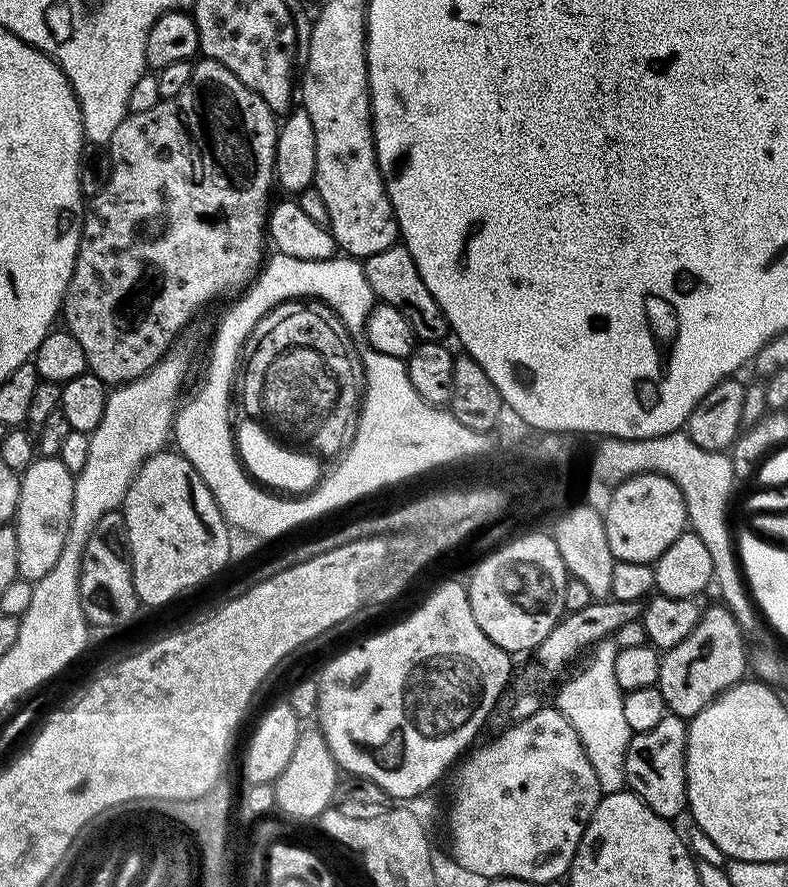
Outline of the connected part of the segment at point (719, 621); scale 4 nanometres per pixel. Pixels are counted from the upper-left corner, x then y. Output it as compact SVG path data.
M705 607L698 626L694 626L694 630L690 630L690 634L682 638L678 646L667 649L661 655L658 687L668 712L685 718L697 716L723 692L741 683L750 668L750 652L744 649L744 639L744 629L738 626L728 608Z

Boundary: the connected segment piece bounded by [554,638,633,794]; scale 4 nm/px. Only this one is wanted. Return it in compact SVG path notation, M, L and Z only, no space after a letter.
M615 639L600 641L591 649L592 657L585 662L584 669L574 673L561 686L554 700L555 707L578 730L578 738L582 738L582 746L590 758L590 766L594 766L594 774L600 779L600 790L604 794L625 791L624 759L633 733L630 726L626 726L622 710L625 693L618 686L618 678L614 678L617 651Z

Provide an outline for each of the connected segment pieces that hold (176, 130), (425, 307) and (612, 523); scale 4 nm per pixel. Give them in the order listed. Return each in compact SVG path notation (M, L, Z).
M200 58L192 65L190 82L182 86L182 90L173 96L165 96L150 110L129 112L124 117L122 126L114 130L114 138L106 145L109 160L112 161L112 173L106 186L97 196L91 197L87 205L84 222L80 229L80 249L76 255L76 265L68 283L62 305L62 324L86 350L88 371L93 372L103 384L119 386L137 380L142 374L150 371L158 363L168 349L181 338L184 327L196 316L199 308L207 306L211 300L224 296L227 292L235 293L255 280L265 259L266 248L266 213L270 208L268 191L274 188L274 154L276 153L276 133L278 116L254 94L226 66L217 60Z
M397 246L382 250L382 254L374 254L363 261L366 282L370 282L373 297L379 303L394 306L394 310L402 313L402 318L410 322L417 341L435 340L437 342L449 335L448 320L442 314L438 302L434 302L434 294L426 290L426 282L422 282L422 274L418 274L418 266L414 266L414 258L407 248Z
M643 472L641 476L623 480L617 488L611 489L609 496L612 497L608 500L608 509L603 509L602 515L606 526L606 542L610 542L610 550L617 560L652 564L686 530L688 511L678 486L670 478L660 476L657 472Z

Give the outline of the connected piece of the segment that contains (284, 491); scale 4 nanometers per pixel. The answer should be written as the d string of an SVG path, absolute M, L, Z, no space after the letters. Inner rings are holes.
M244 418L244 421L233 423L231 441L235 444L234 458L237 466L242 466L242 474L246 474L246 482L268 491L274 496L298 494L307 496L322 479L320 464L315 455L295 447L287 448L279 444L264 428L265 425L256 418Z

